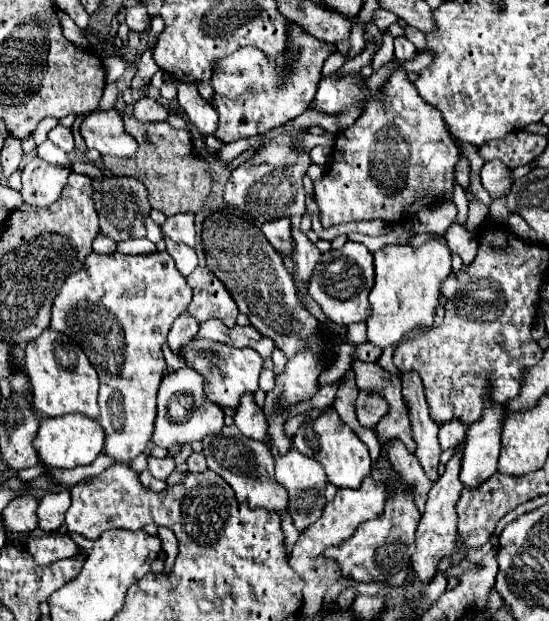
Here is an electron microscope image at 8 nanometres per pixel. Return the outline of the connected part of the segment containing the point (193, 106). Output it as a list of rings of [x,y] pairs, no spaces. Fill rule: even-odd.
[[[165,78],[167,82],[173,82],[179,90],[177,94],[177,102],[179,102],[179,110],[189,116],[189,120],[199,128],[199,132],[203,136],[207,134],[213,134],[217,130],[217,112],[215,108],[201,98],[199,90],[195,84],[183,84],[183,82],[177,82],[173,78]]]

